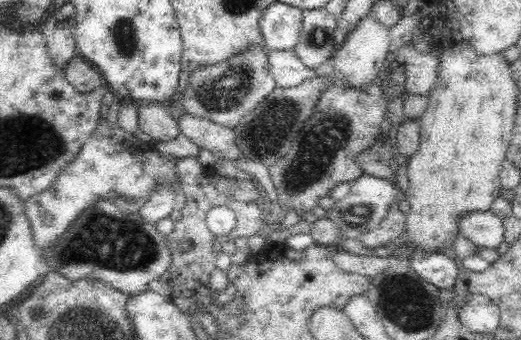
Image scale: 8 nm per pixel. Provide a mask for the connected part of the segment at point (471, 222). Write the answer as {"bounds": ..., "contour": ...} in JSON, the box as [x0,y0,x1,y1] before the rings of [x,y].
{"bounds":[456,211,504,250],"contour":[[[472,211],[456,219],[459,233],[476,246],[495,250],[504,239],[502,219],[488,211]]]}

